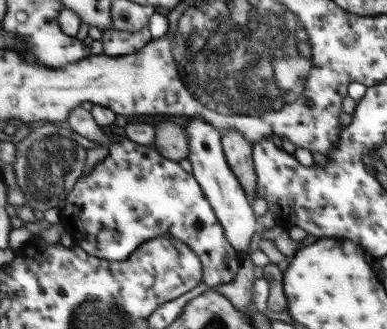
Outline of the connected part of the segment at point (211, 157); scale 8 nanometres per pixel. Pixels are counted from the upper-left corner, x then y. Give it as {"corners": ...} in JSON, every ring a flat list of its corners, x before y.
{"corners":[[191,118,185,131,189,138,188,159,192,163,193,177,202,186,203,193,206,194,208,201,213,206,214,212,226,232,227,239,236,249,239,257,247,258,249,257,248,247,251,243,251,237,255,231,260,229,259,221,251,209,251,201,246,196,237,176,232,172,229,161,227,161,222,145,221,131,203,118]]}

